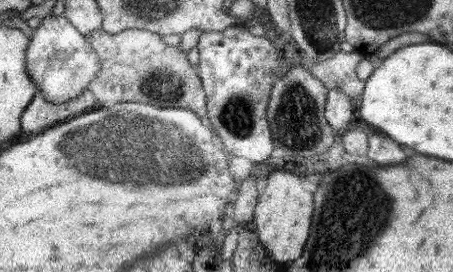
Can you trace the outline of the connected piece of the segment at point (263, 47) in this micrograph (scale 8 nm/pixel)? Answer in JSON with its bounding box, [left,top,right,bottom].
[199,24,279,163]

